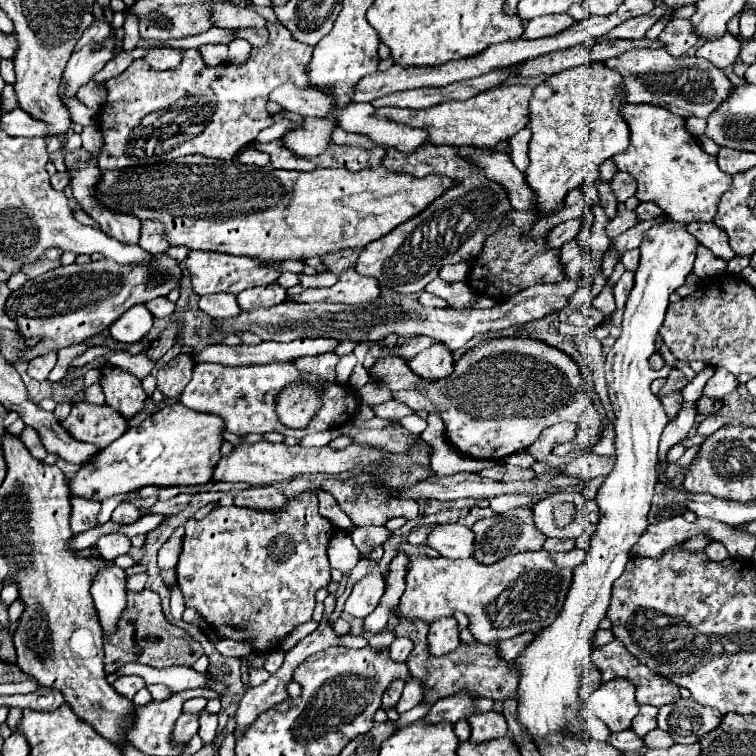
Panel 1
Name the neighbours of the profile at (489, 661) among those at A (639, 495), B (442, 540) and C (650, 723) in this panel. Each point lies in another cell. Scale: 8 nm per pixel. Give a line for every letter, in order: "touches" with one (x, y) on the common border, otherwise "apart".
A: touches (517, 678)
B: apart
C: apart

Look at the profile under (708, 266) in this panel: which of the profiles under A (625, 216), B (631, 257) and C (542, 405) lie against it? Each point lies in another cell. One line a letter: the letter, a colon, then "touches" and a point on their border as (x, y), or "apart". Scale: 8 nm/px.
A: apart
B: apart
C: apart

